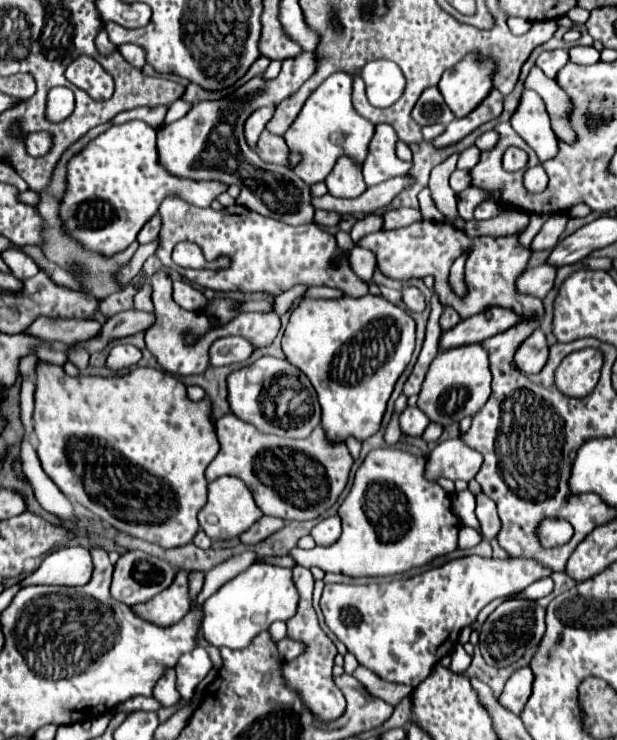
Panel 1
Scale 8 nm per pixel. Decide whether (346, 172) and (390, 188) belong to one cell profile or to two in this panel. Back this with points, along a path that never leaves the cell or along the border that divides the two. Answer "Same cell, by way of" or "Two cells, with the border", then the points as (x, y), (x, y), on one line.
Two cells, with the border (328, 193), (332, 194), (332, 196), (335, 196), (335, 198), (354, 199), (358, 198), (358, 196), (361, 196), (367, 190), (367, 187)

